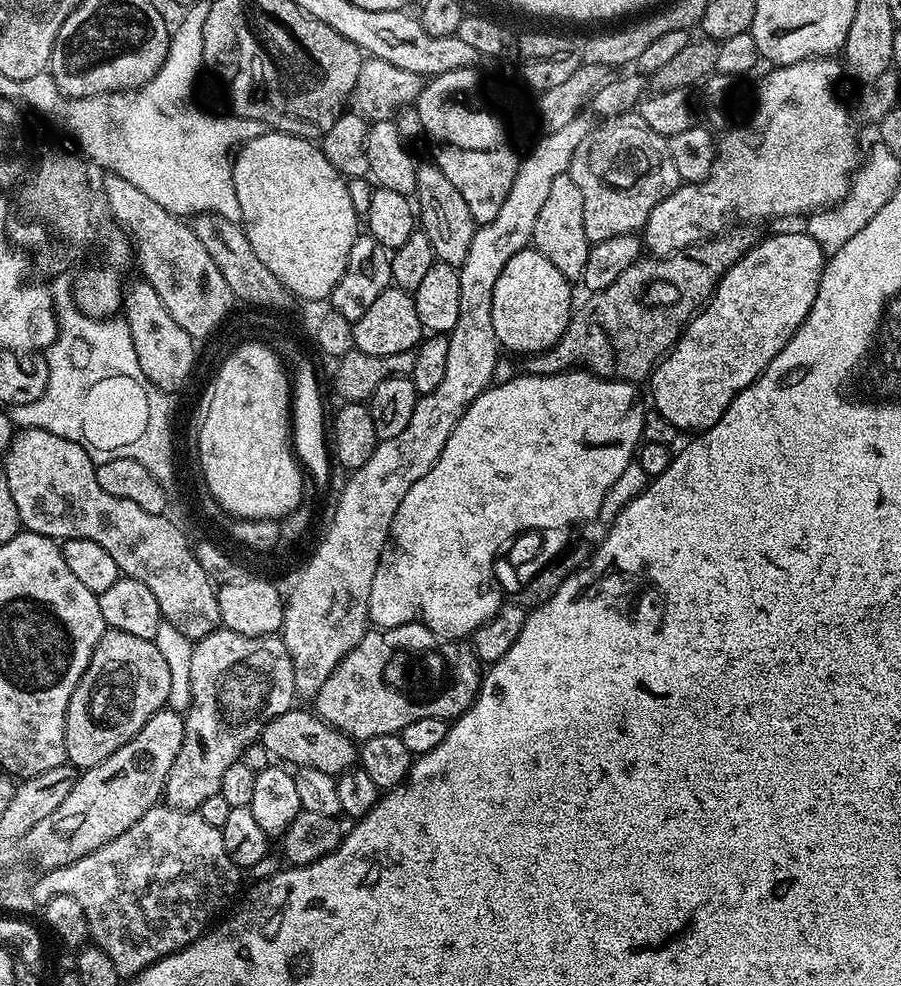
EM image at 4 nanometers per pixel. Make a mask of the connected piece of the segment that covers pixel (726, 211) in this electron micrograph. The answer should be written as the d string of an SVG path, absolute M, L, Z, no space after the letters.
M817 58L814 60L799 60L793 64L781 64L768 70L772 72L766 73L764 81L760 84L760 97L756 100L756 113L749 118L748 124L734 129L725 140L721 139L719 141L716 150L716 161L705 180L699 180L697 184L681 183L680 187L674 189L665 200L658 202L658 206L654 206L650 218L644 223L642 229L643 247L647 251L649 248L652 251L649 253L653 257L669 256L675 252L681 252L684 248L689 248L691 244L698 244L702 240L711 240L714 236L720 236L733 226L752 222L748 220L772 220L775 216L801 216L801 218L804 218L811 213L831 208L833 204L839 202L848 193L853 175L862 163L862 148L860 152L860 144L856 141L856 124L852 121L847 106L836 97L836 83L840 80L840 68L842 69L842 64L839 59Z

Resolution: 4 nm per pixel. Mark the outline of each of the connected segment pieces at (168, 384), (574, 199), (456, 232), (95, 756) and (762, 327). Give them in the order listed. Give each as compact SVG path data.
M143 278L137 281L137 284L127 285L123 302L126 312L128 308L126 319L134 338L134 354L138 354L138 366L142 366L142 374L146 374L146 378L165 394L173 394L192 376L197 341L186 334L186 330L182 330L174 318L170 318L170 310L162 306L162 298L158 298L154 286Z
M568 175L554 178L550 194L539 211L538 220L534 225L531 247L537 248L570 282L580 280L582 270L586 270L586 258L590 241L586 238L586 222L582 222L582 190Z
M421 163L417 167L414 200L418 205L419 227L426 234L426 238L430 238L430 246L434 246L437 261L453 266L462 265L466 261L466 254L469 253L470 242L474 239L478 225L470 214L470 206L466 206L462 194L458 194L454 182L446 178L439 164Z
M108 628L103 638L98 642L74 694L70 698L70 706L66 710L66 722L64 723L64 741L66 742L66 760L73 768L83 770L98 766L114 750L126 746L154 713L168 703L170 694L170 669L166 661L162 659L161 652L155 640L146 638L134 638L134 634L126 634L117 628Z
M804 230L780 232L777 236L766 237L761 244L760 241L753 243L748 253L737 264L730 266L730 270L726 270L708 303L692 317L668 355L656 365L650 377L651 407L681 433L699 434L714 426L714 422L726 414L730 402L734 402L738 393L746 390L746 386L764 373L766 366L770 366L772 359L800 329L810 306L814 306L825 263L825 252Z

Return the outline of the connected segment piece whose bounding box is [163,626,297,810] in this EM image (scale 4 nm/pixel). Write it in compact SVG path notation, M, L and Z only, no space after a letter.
M221 626L192 645L190 692L192 704L188 711L183 713L182 750L178 750L178 758L174 758L174 766L170 766L170 774L164 783L163 799L167 807L196 810L202 802L206 802L206 798L210 798L210 794L220 790L223 772L235 760L241 759L247 745L259 741L264 725L278 714L287 712L293 707L297 694L290 650L286 650L283 639L279 635L247 636Z

